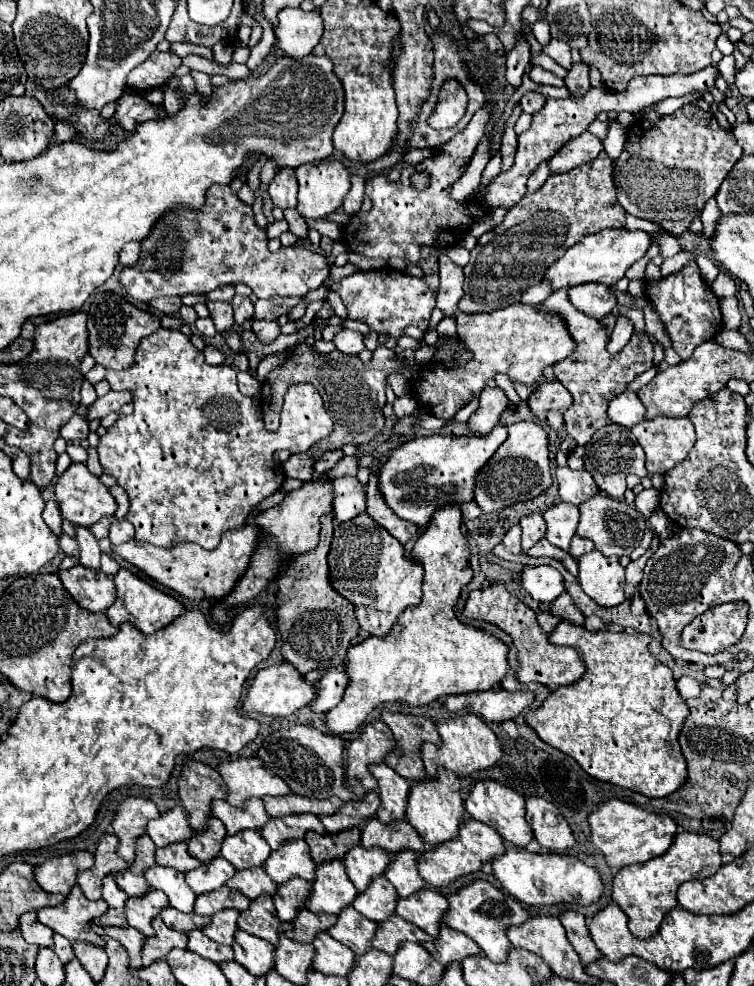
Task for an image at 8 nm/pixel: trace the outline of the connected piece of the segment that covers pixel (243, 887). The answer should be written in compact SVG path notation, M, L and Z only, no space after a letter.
M256 866L256 868L246 868L246 870L236 870L236 874L226 882L230 888L240 890L244 896L254 900L260 894L274 894L276 884L268 878L268 874Z

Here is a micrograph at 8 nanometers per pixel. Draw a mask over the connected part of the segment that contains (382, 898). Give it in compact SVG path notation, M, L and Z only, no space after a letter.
M376 876L368 884L368 888L354 898L352 906L368 920L380 922L394 914L396 898L398 896L394 892L394 886L384 876Z

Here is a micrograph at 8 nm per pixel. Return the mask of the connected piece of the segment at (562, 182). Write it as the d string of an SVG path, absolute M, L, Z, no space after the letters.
M602 150L600 152L600 156L596 158L596 160L592 160L590 164L580 164L580 166L576 166L576 168L572 168L570 172L564 172L564 174L554 174L554 176L548 176L548 180L542 184L542 188L540 190L536 190L536 192L532 192L532 194L526 194L522 200L520 200L520 204L516 204L516 208L512 208L512 212L508 212L506 214L506 218L504 218L504 222L500 224L500 226L496 226L496 230L494 232L486 232L486 234L482 234L480 238L478 238L478 244L476 244L476 248L470 252L470 262L464 266L464 274L466 274L466 280L464 280L464 296L462 296L462 300L458 302L458 308L462 310L462 312L466 312L466 314L476 314L476 312L494 312L494 310L500 310L500 308L506 308L506 306L510 306L510 304L516 304L516 302L520 302L520 298L522 298L522 294L530 288L530 286L536 286L542 278L544 278L544 272L568 250L568 248L572 248L582 236L588 236L588 234L596 234L596 232L600 232L600 230L604 230L604 228L622 228L624 226L624 222L626 222L626 210L620 206L620 202L616 200L616 186L614 186L614 160Z

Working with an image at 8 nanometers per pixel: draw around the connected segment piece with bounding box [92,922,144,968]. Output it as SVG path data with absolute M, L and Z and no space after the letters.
M92 922L92 930L100 936L112 936L116 938L126 950L128 950L128 956L130 956L130 966L132 968L142 968L142 960L140 960L140 950L142 950L142 944L144 944L144 934L138 932L136 928L116 928L116 926L98 926Z

